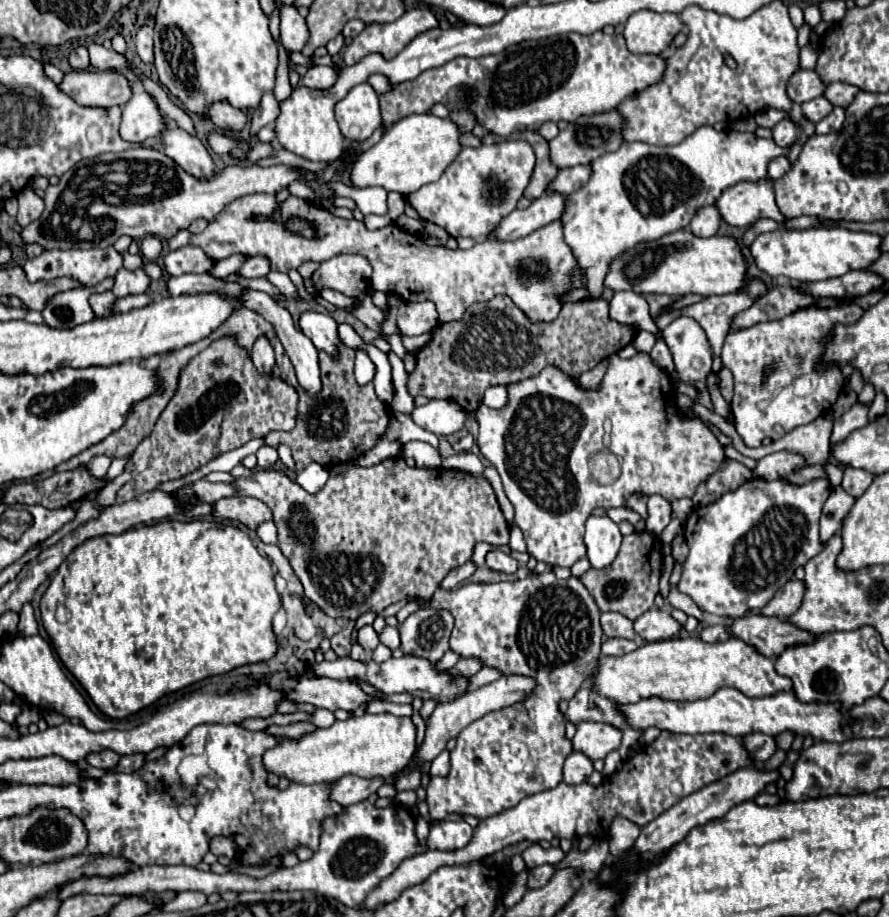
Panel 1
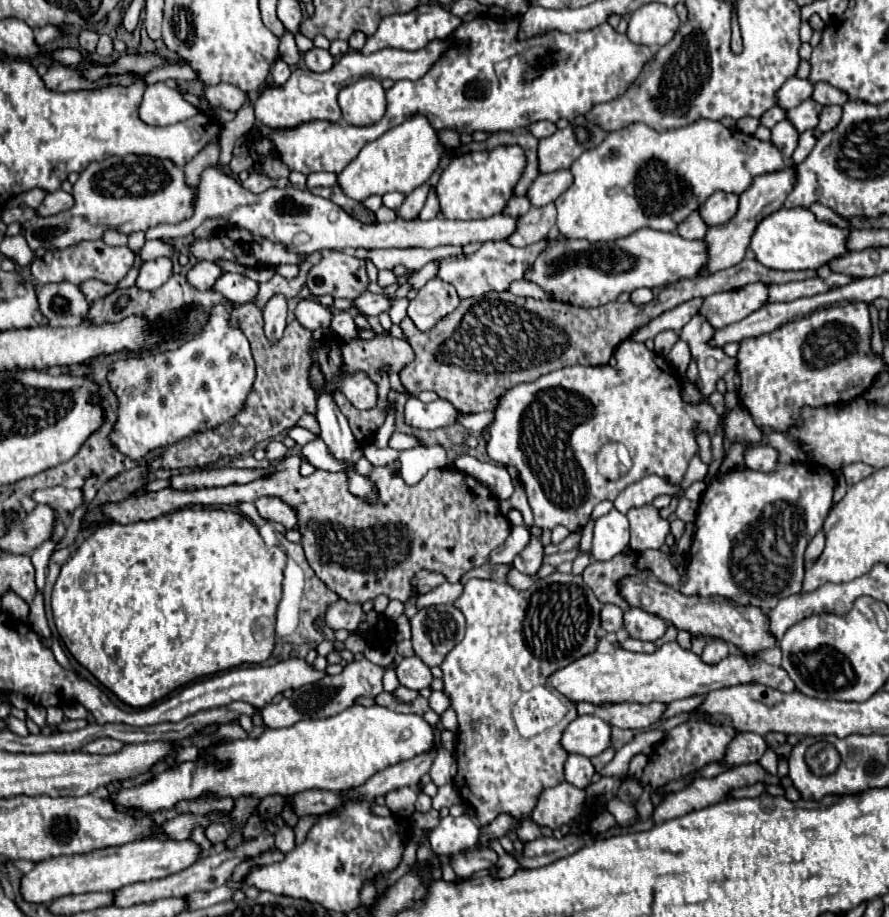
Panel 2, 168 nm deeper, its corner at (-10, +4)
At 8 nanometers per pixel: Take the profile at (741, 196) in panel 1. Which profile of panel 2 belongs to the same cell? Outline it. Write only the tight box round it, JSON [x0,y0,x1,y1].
[698,191,738,227]

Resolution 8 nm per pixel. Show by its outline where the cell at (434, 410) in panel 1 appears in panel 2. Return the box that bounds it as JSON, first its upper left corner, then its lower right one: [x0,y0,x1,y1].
[404,397,458,429]

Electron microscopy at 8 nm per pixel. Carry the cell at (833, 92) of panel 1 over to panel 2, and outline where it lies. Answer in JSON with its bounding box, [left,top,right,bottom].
[812,83,848,105]

